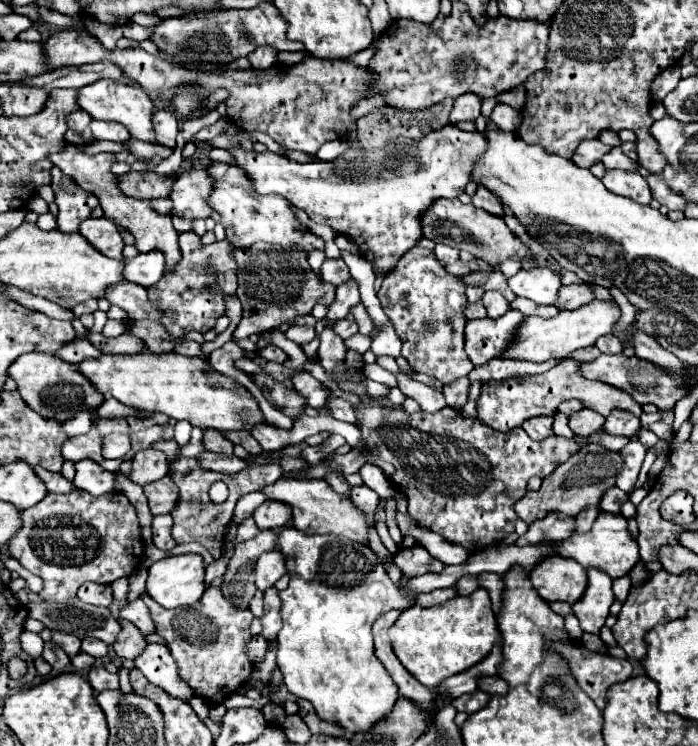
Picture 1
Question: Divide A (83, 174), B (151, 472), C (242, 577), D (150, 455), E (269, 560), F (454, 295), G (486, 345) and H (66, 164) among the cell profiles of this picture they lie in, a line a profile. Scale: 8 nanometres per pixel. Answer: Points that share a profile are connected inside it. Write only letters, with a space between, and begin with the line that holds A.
A H
B D
C
E
F
G

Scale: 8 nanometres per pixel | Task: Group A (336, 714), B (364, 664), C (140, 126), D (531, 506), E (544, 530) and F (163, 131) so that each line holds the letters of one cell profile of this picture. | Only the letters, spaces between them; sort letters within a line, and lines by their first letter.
A B
C
D
E
F

